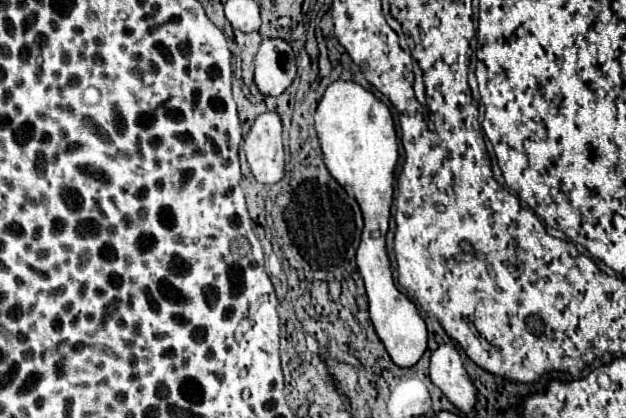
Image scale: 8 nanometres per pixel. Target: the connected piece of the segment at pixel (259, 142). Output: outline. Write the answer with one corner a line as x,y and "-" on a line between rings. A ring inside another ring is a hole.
275,112
257,116
243,150
257,182
269,186
285,176
285,152
281,142
281,118

